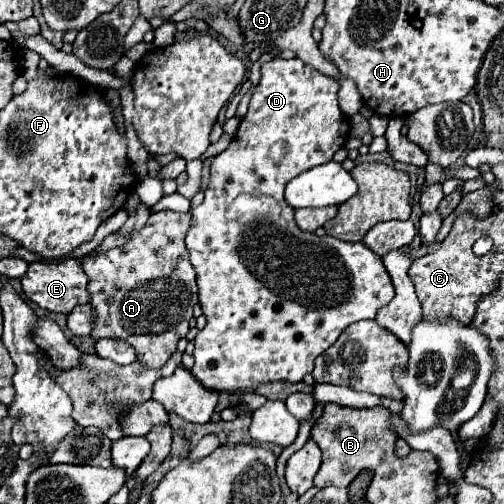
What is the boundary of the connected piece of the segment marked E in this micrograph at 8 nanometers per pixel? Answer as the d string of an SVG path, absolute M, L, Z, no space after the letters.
M67 258L63 262L31 262L27 274L21 278L23 292L29 300L49 312L69 314L77 304L89 304L91 294L87 292L87 274L83 272L81 258Z

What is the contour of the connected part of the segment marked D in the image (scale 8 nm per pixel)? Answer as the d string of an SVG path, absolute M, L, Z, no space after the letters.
M273 58L267 64L261 66L261 80L253 92L253 98L249 102L249 110L243 116L231 144L215 156L213 164L211 164L211 182L209 188L205 192L205 200L201 206L191 208L191 216L193 216L193 226L187 232L185 244L189 250L189 260L197 272L197 286L199 286L199 304L203 308L203 314L207 316L207 324L203 330L199 330L199 334L195 336L195 364L191 368L191 374L209 390L217 390L217 392L251 392L257 384L261 382L275 382L275 380L285 380L285 382L301 382L305 374L309 374L313 370L313 362L317 356L321 356L337 338L339 334L351 326L353 322L359 320L367 320L367 318L375 318L377 312L387 306L393 300L393 284L391 278L381 262L381 258L371 252L365 244L361 242L343 242L343 240L335 240L333 236L315 236L311 232L303 232L299 230L299 226L293 220L293 208L285 202L283 198L283 190L285 184L295 178L297 174L325 164L333 158L333 154L347 142L349 138L349 122L347 116L341 112L339 104L337 104L337 90L339 90L339 80L327 74L321 74L319 70L303 64L301 60L293 58L293 60L281 60L281 58Z

